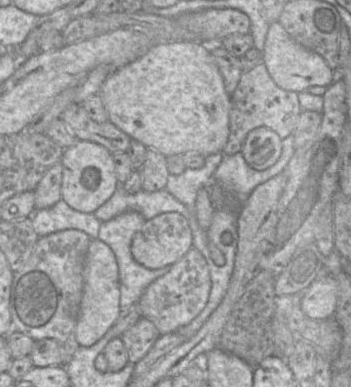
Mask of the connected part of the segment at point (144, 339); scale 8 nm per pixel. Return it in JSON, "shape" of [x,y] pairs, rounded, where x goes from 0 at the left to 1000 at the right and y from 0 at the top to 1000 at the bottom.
{"shape":[[[407,819],[353,855],[342,871],[359,899],[368,938],[399,933],[456,868],[436,832]]]}

